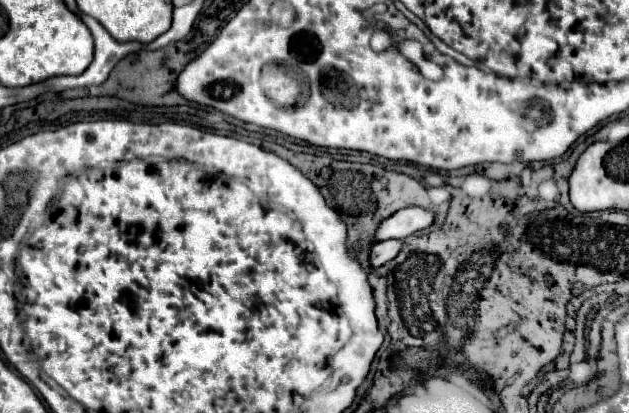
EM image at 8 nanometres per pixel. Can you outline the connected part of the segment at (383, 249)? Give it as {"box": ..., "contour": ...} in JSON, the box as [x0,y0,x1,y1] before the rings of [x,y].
{"box":[371,240,403,266],"contour":[[[385,240],[385,242],[377,242],[371,248],[371,266],[383,266],[385,262],[393,260],[395,254],[401,250],[403,240]]]}

